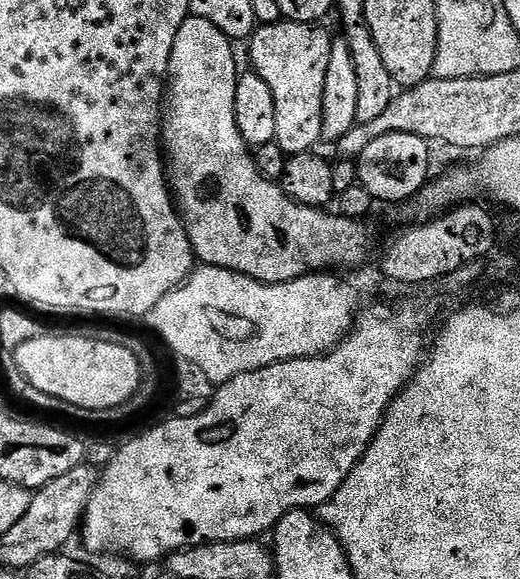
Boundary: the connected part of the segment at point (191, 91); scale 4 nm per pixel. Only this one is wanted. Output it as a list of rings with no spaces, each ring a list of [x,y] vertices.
[[[190,16],[184,21],[182,28],[178,28],[178,36],[174,40],[174,48],[170,52],[170,64],[166,79],[166,113],[162,118],[162,150],[166,155],[166,177],[170,183],[170,190],[174,195],[178,213],[184,223],[184,231],[188,233],[192,253],[205,266],[220,266],[223,270],[233,270],[259,282],[289,282],[295,278],[311,275],[313,272],[322,272],[322,262],[316,262],[316,244],[308,244],[308,240],[306,240],[304,205],[288,196],[280,184],[264,178],[256,167],[256,159],[251,149],[236,150],[236,142],[243,143],[244,137],[238,128],[238,120],[234,116],[238,69],[236,70],[236,54],[232,51],[232,46],[234,46],[233,39],[226,37],[218,28],[214,28],[214,24],[210,24],[210,20]]]

